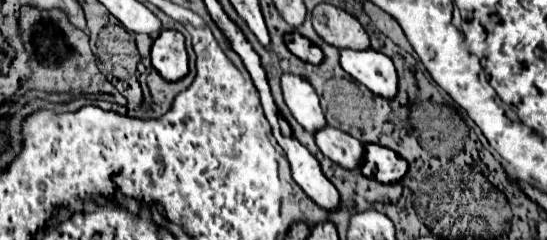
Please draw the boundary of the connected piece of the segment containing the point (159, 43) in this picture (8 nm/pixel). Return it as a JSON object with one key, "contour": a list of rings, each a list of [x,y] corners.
{"contour":[[[162,31],[152,45],[152,65],[166,81],[180,81],[188,75],[184,37],[178,31]]]}

